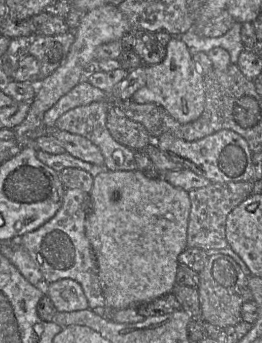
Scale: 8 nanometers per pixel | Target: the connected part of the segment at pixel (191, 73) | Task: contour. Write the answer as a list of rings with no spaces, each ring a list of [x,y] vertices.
[[[172,37],[165,47],[166,56],[156,65],[146,66],[146,83],[131,99],[138,104],[155,103],[181,124],[200,117],[205,106],[204,79],[200,68],[193,61],[187,46],[178,37]]]

